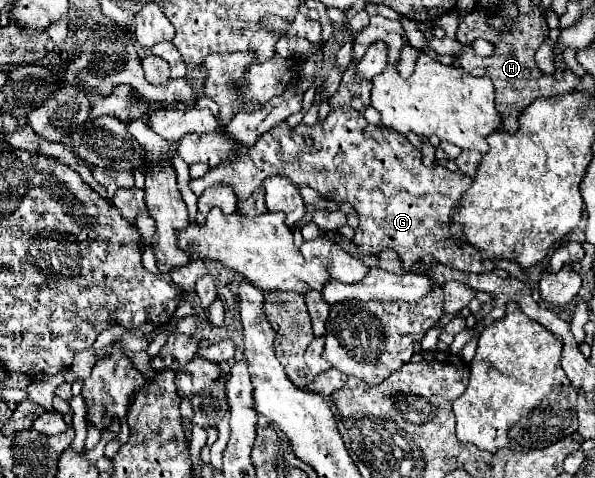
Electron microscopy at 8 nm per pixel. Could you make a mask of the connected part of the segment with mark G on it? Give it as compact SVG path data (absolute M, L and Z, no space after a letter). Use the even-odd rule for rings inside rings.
M341 106L333 108L327 118L315 122L313 126L297 124L291 128L287 122L277 124L273 130L269 130L263 138L255 142L249 150L245 150L241 156L237 156L231 162L219 164L217 168L211 168L203 178L191 178L189 188L199 196L207 186L213 186L215 182L227 182L233 186L239 200L251 196L267 176L285 176L291 180L295 188L309 186L317 190L323 196L329 196L337 202L349 202L357 214L359 214L359 228L355 230L353 242L363 254L377 254L383 248L395 248L403 266L413 266L421 256L431 254L437 258L443 266L465 270L465 272L491 272L493 264L491 260L483 258L483 252L471 244L457 244L455 236L451 234L451 216L459 208L459 198L469 190L473 184L473 178L465 176L463 172L451 172L441 162L437 162L433 168L427 168L421 160L421 152L409 144L409 140L395 132L387 130L385 126L369 124L363 116L363 112Z

